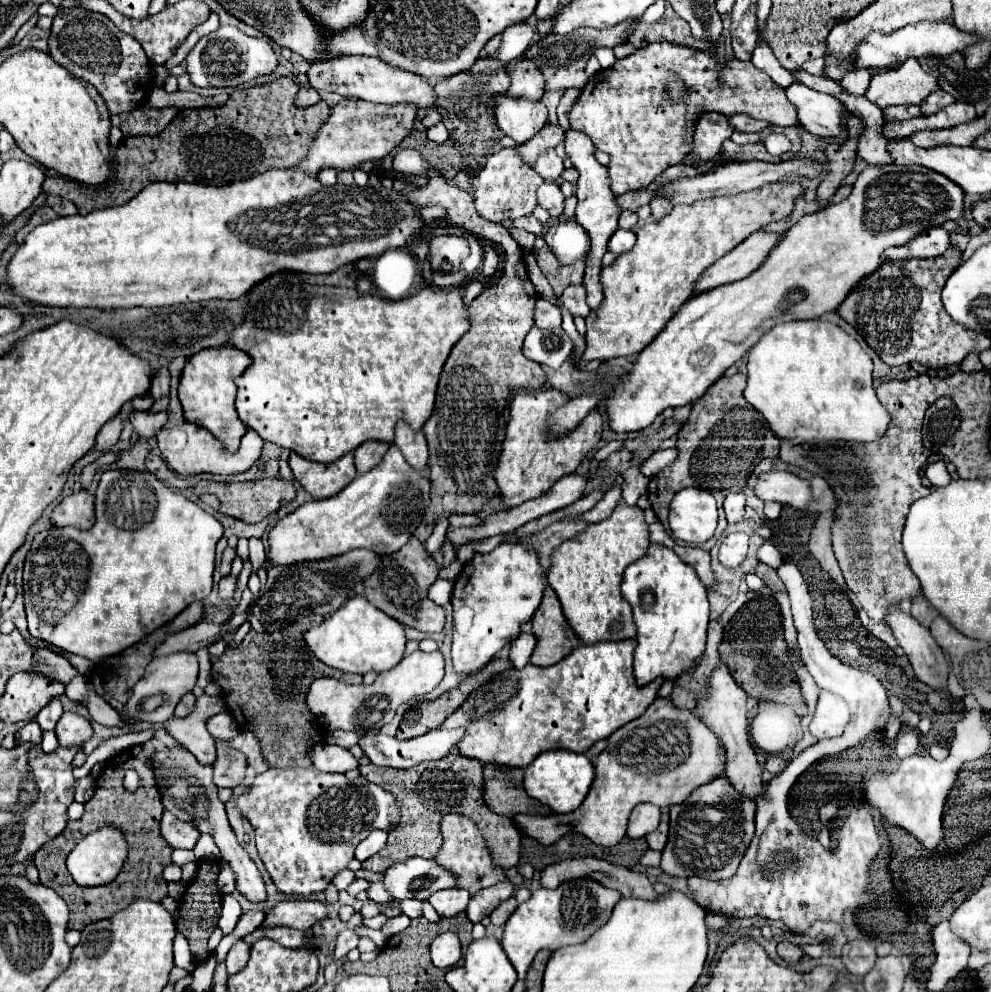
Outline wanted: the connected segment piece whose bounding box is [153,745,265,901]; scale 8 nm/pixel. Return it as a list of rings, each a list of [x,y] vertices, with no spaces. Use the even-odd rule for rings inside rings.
[[[173,745],[169,751],[161,751],[161,753],[153,755],[153,763],[157,767],[155,775],[157,775],[157,783],[159,783],[159,791],[161,791],[161,799],[163,799],[165,809],[171,811],[181,821],[187,821],[193,827],[197,827],[201,833],[211,835],[215,839],[217,847],[221,849],[223,861],[227,861],[235,871],[237,889],[251,901],[263,901],[265,899],[265,885],[263,885],[261,873],[255,867],[255,863],[249,859],[245,849],[237,843],[235,833],[229,827],[225,807],[219,801],[217,785],[213,783],[213,767],[199,763],[181,745]]]

